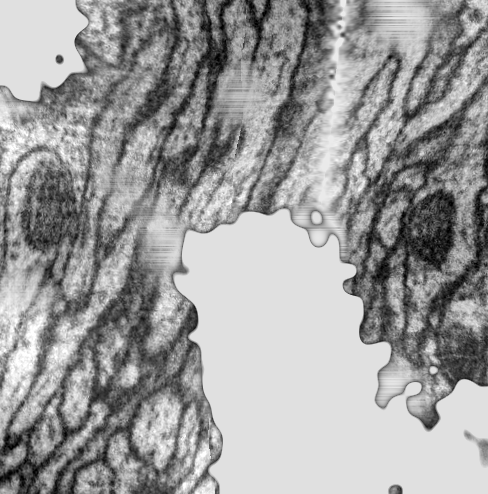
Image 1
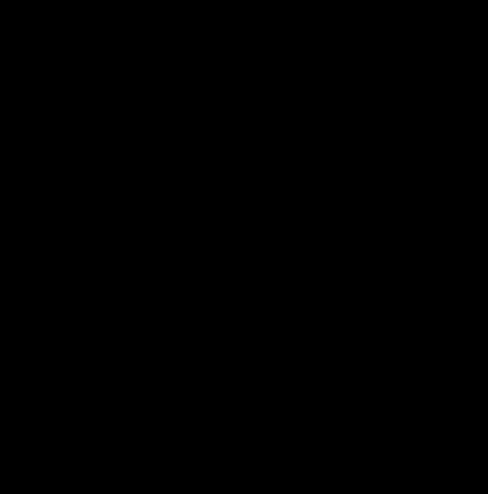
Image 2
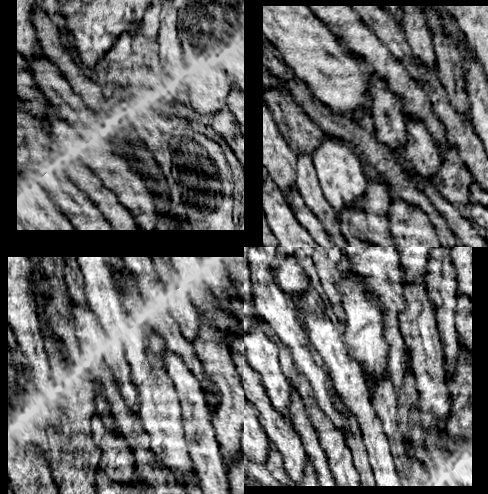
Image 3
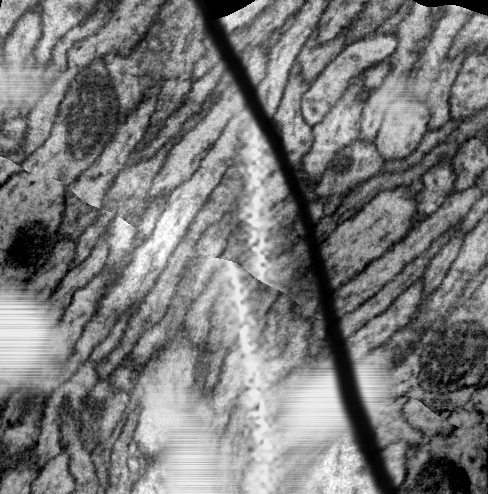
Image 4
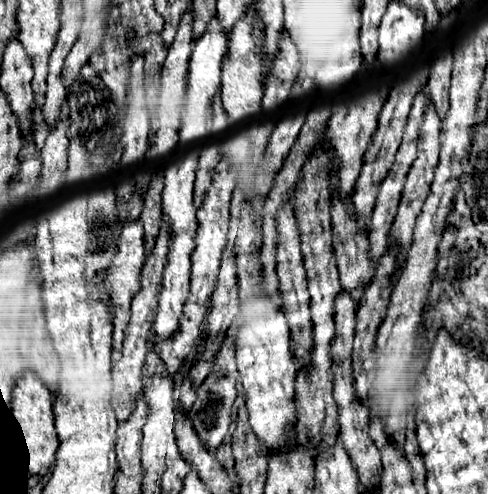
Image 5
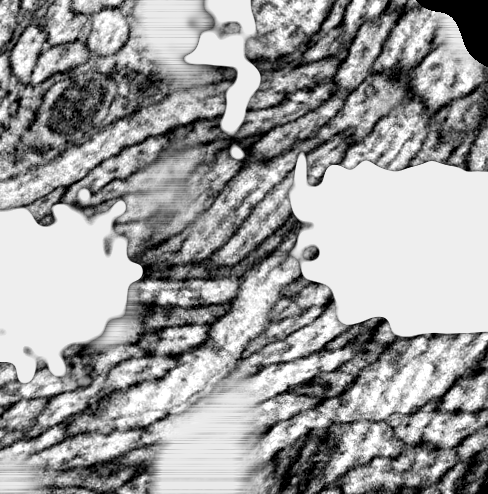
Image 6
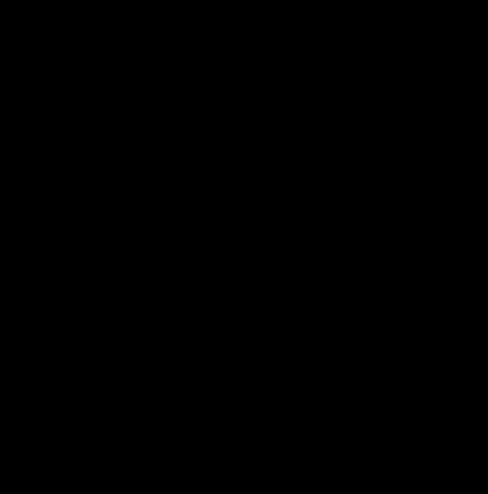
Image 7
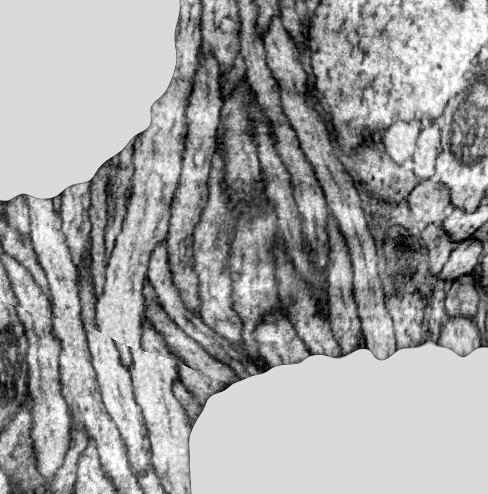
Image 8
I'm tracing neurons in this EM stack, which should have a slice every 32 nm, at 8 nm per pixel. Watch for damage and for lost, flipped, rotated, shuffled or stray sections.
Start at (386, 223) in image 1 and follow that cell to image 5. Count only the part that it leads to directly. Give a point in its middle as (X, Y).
(125, 281)

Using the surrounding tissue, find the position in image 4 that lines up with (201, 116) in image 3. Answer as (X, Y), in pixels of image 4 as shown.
(460, 408)

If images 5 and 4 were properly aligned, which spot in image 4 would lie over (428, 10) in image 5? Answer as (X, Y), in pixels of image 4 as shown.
(440, 106)

